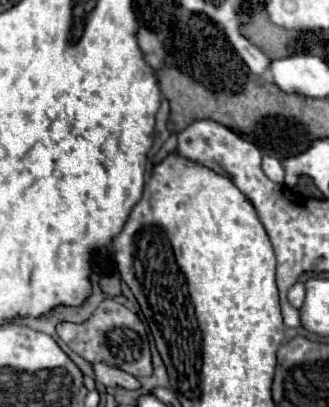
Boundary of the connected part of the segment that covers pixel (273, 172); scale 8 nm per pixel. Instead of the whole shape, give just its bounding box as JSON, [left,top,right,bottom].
[261,156,283,182]

